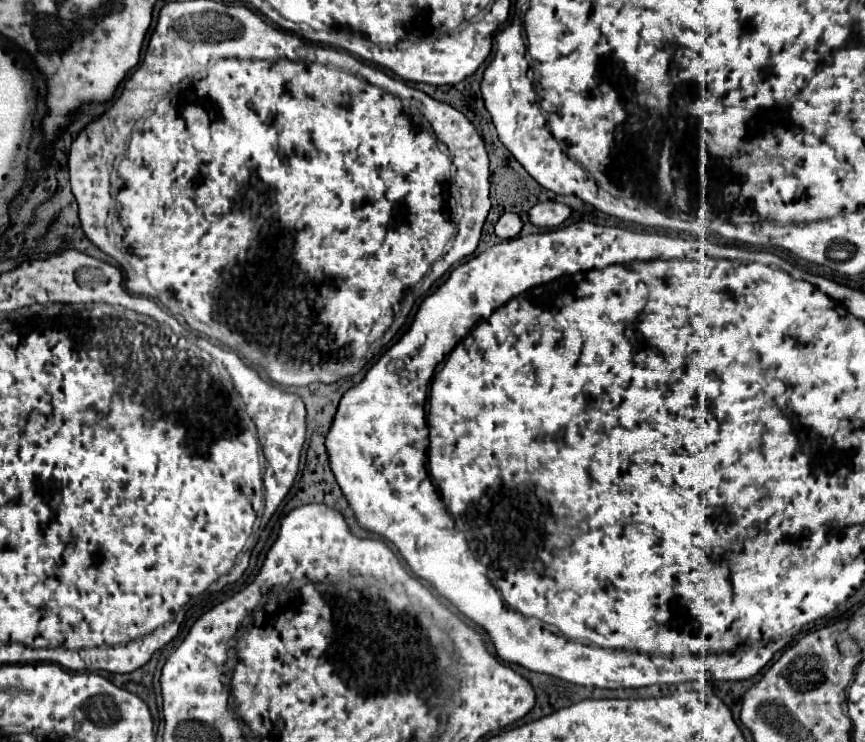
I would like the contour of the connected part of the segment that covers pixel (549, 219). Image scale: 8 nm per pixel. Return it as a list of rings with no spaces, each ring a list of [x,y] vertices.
[[[546,201],[546,203],[538,203],[530,209],[528,219],[532,225],[536,227],[556,227],[560,225],[566,217],[570,215],[570,207],[562,205],[562,203],[554,203],[554,201]]]

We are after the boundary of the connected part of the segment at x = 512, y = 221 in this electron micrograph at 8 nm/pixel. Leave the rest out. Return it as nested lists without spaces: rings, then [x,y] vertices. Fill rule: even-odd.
[[[506,213],[498,219],[496,227],[494,227],[494,233],[500,237],[500,239],[514,239],[518,235],[518,231],[522,229],[522,221],[516,213]]]

